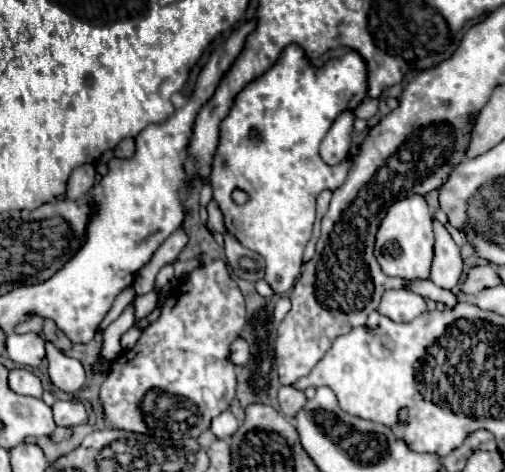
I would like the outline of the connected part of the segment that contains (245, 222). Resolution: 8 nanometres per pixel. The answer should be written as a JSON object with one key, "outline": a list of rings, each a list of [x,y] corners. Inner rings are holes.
{"outline":[[[289,45],[279,61],[263,73],[259,79],[249,83],[235,99],[229,115],[221,123],[221,141],[215,153],[213,171],[211,171],[211,187],[213,199],[219,203],[227,231],[245,247],[257,251],[265,263],[267,273],[265,281],[271,285],[275,293],[287,293],[295,285],[301,265],[303,251],[311,239],[313,223],[315,223],[315,199],[323,189],[337,189],[343,185],[347,171],[351,167],[351,159],[345,163],[329,167],[319,157],[319,143],[325,137],[327,129],[335,121],[335,117],[343,111],[353,111],[363,97],[367,95],[367,65],[357,51],[349,51],[341,59],[331,59],[323,67],[313,67],[309,59],[303,57],[301,47]],[[251,131],[257,131],[253,137]],[[241,189],[247,193],[247,203],[237,205],[231,199],[231,193]]]}

